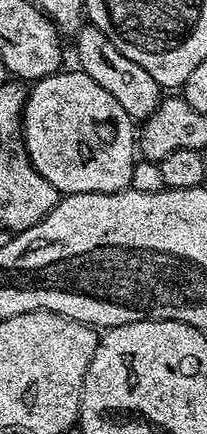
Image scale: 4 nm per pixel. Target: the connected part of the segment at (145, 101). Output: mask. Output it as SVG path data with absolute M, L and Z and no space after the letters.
M89 22L83 23L73 40L74 48L78 51L77 67L86 72L88 78L96 82L96 86L104 86L104 90L108 90L108 94L112 94L112 98L116 98L116 102L124 106L131 120L145 122L158 109L164 99L164 92L156 82L156 78L152 78L152 74L148 74L144 66L136 66L132 58L124 58L124 54L120 54L120 50L112 46L109 38L96 25Z

